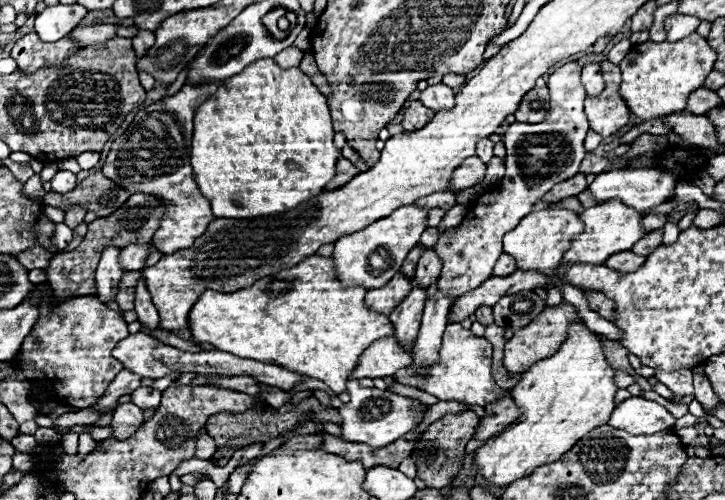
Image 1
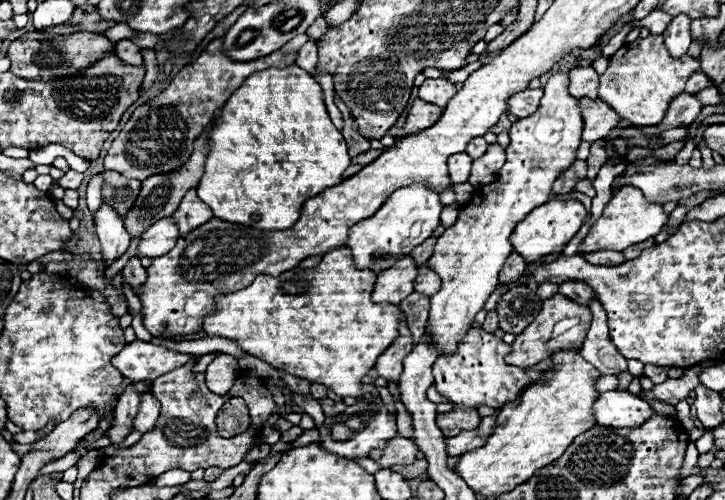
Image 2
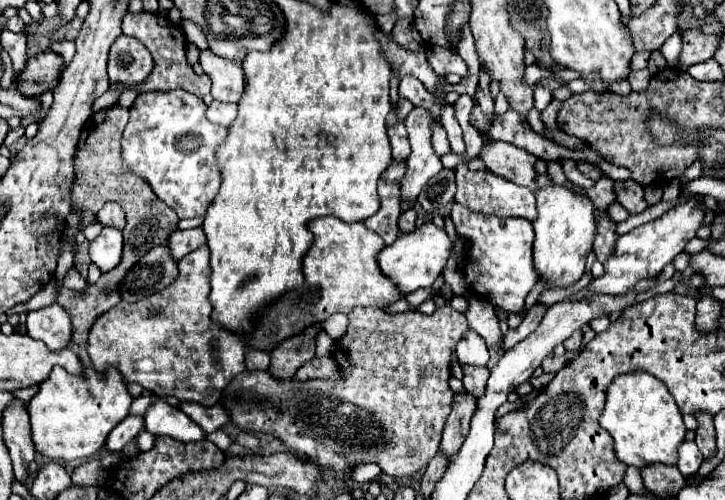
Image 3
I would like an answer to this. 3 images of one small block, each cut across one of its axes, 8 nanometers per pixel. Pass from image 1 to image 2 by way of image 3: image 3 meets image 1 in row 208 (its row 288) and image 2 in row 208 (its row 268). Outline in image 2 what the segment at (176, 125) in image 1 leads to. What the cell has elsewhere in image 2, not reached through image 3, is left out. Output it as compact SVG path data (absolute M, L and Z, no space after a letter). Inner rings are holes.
M193 188L186 193L178 210L172 214L172 220L178 226L180 236L186 236L194 228L206 224L213 216L212 210L206 204L202 204L196 188Z

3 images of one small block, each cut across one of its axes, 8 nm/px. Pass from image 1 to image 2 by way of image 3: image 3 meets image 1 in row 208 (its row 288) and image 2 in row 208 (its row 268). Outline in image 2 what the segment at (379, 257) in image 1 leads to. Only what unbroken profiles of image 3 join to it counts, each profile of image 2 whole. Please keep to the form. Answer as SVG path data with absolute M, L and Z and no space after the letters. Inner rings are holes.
M412 184L406 188L398 188L394 194L388 196L386 204L370 218L354 224L348 232L346 248L352 252L352 260L356 268L368 268L374 274L384 272L390 266L370 266L370 262L380 262L384 258L400 258L408 256L412 248L422 244L430 234L440 226L440 212L442 204L438 200L438 192L428 190L424 184Z

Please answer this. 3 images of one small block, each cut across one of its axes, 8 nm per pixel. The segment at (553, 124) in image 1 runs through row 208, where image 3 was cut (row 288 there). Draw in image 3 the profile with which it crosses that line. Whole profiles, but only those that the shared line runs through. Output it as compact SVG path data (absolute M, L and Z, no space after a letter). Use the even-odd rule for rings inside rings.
M458 202L452 204L450 218L456 226L456 232L468 242L466 260L462 266L462 274L468 282L468 288L474 294L486 298L494 308L500 308L508 314L522 312L528 292L538 282L538 276L534 276L534 266L530 264L534 240L532 222L522 218L484 216L482 212L472 212L470 208Z

